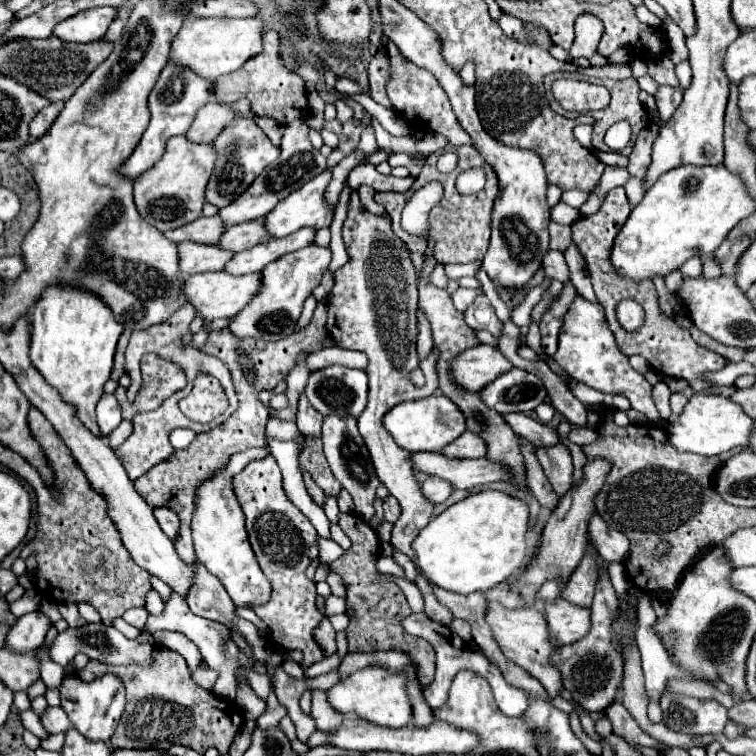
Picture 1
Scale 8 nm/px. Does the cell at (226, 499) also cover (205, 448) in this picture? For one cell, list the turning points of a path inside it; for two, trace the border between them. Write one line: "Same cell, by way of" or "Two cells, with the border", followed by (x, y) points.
Two cells, with the border (192, 519), (195, 508), (196, 488), (204, 480), (213, 477), (214, 472), (217, 472), (220, 468), (225, 468), (227, 461), (234, 454), (249, 450)

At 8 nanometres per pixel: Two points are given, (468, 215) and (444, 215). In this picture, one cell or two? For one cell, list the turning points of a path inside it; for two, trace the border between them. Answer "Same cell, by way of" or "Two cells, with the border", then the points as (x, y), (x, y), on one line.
Same cell, by way of (456, 213)

